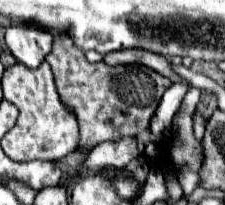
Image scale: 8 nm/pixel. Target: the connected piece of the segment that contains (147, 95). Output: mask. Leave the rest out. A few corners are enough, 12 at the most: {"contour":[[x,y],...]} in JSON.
{"contour":[[68,36],[46,56],[80,146],[134,136],[172,86],[138,64],[92,64]]}

